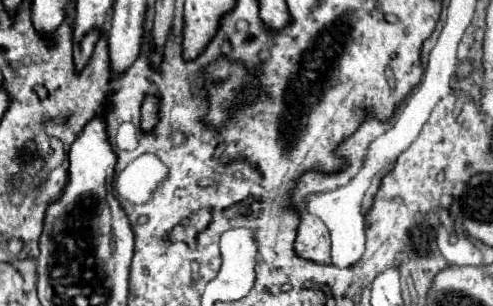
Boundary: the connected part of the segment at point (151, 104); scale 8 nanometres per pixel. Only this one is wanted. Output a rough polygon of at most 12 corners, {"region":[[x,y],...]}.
{"region":[[147,95],[141,105],[141,131],[157,127],[161,99]]}

